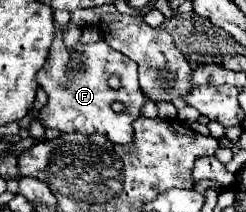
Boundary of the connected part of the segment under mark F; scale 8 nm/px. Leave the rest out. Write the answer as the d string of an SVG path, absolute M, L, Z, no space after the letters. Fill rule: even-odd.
M56 32L56 38L50 46L50 54L42 70L38 70L36 80L40 88L48 94L48 102L44 108L32 114L32 120L42 124L44 128L54 128L60 134L66 132L82 132L82 134L102 134L114 144L130 144L134 140L134 120L140 118L142 106L146 98L138 84L138 64L126 58L124 54L110 48L104 40L86 44L86 46L64 46L64 34ZM118 74L122 76L120 90L112 90L108 86L108 76ZM124 102L126 112L116 114L110 104Z

